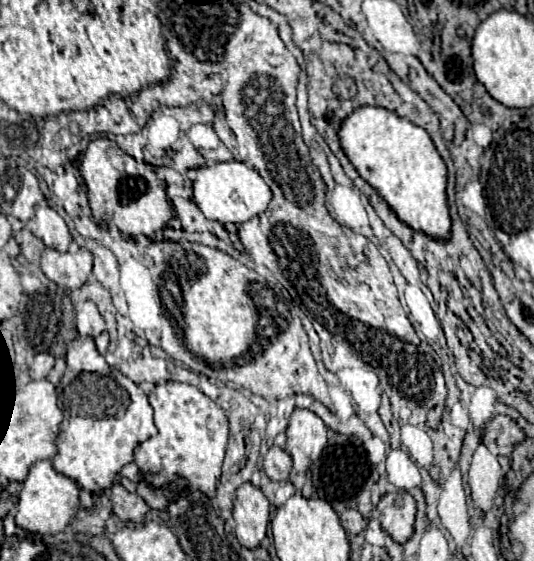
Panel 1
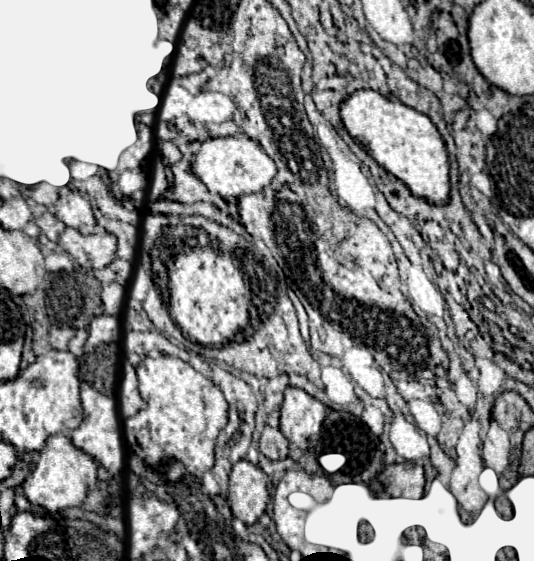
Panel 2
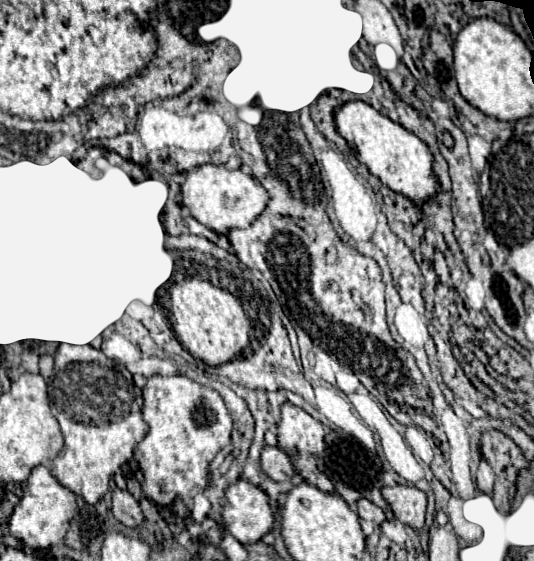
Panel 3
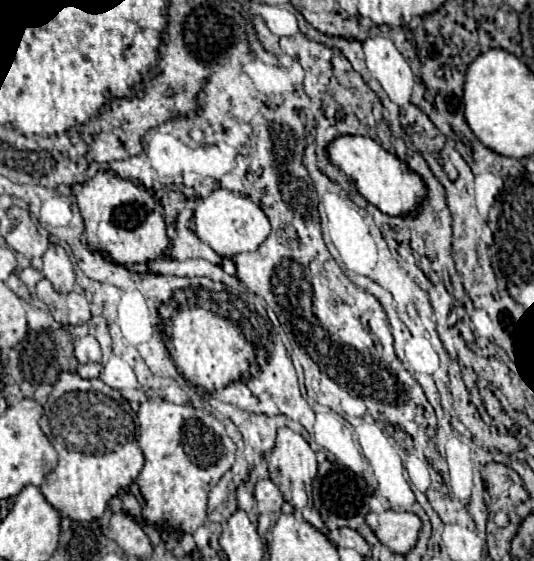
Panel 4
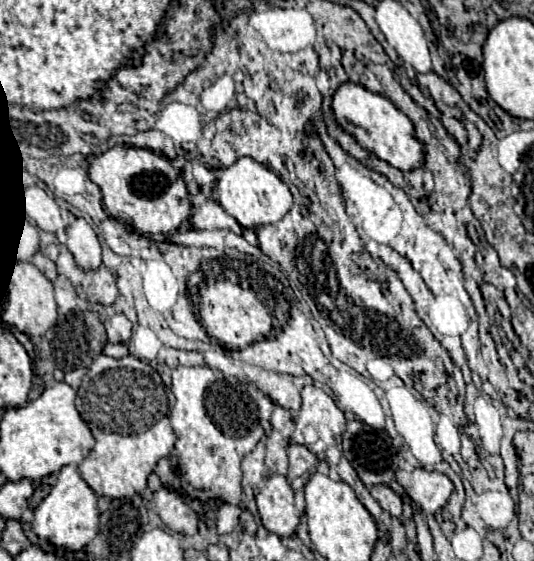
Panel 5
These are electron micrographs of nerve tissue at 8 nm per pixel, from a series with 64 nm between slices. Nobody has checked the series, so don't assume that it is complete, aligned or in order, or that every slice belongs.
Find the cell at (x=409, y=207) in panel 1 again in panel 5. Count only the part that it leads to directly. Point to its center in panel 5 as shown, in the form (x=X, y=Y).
(x=381, y=127)

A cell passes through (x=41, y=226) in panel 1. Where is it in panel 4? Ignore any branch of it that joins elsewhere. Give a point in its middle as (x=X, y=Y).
(x=57, y=267)

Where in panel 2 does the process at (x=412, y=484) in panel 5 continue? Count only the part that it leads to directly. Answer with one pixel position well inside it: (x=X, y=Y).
(x=405, y=481)

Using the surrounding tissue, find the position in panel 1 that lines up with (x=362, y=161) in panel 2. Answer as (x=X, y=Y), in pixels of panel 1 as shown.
(x=353, y=180)

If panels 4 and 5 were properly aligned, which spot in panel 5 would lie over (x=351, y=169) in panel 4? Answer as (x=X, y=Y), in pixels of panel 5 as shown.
(x=369, y=128)

